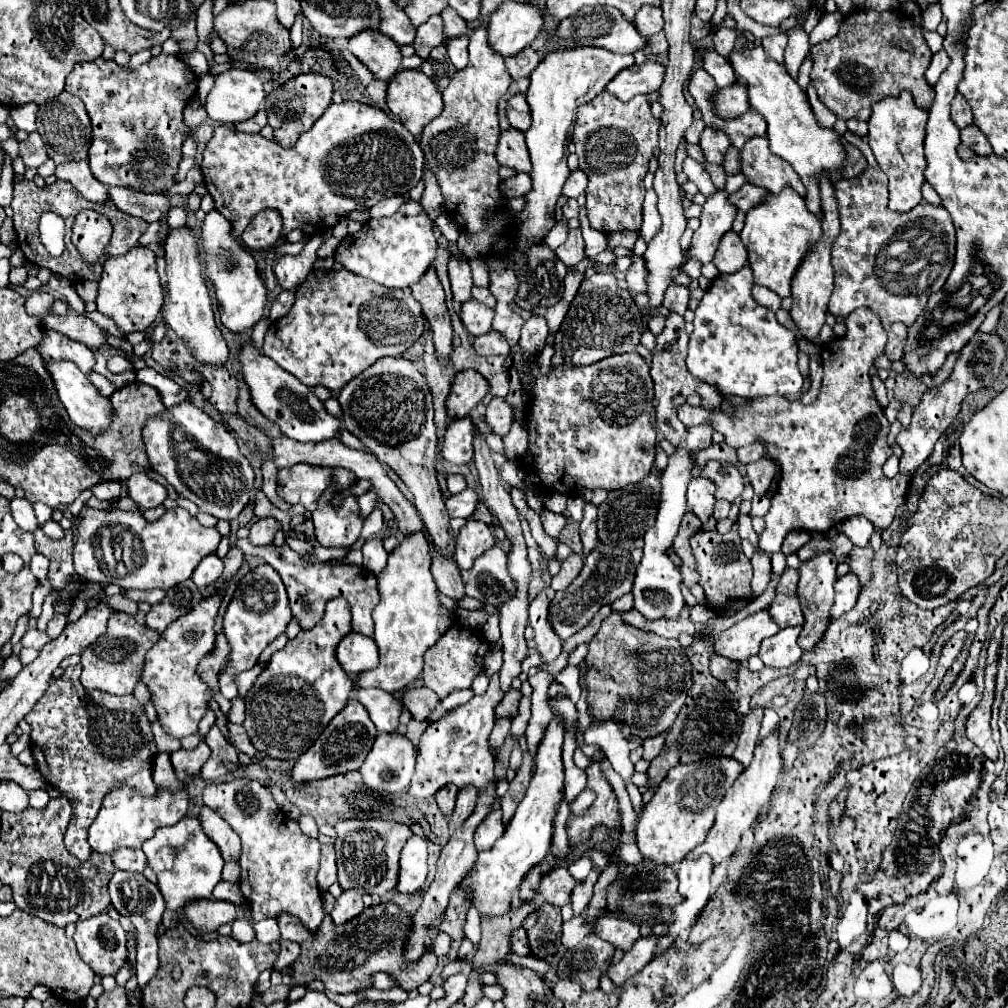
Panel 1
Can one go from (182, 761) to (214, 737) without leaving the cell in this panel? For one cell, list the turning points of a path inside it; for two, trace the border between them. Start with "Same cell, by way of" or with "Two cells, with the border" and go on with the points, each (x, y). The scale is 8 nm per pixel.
Two cells, with the border (200, 777), (201, 768), (205, 765), (205, 762), (207, 762), (207, 760), (211, 757), (211, 748), (205, 742)

